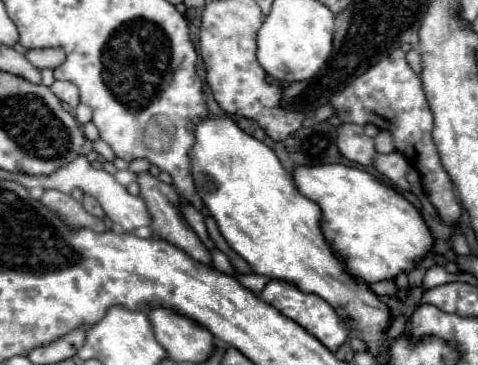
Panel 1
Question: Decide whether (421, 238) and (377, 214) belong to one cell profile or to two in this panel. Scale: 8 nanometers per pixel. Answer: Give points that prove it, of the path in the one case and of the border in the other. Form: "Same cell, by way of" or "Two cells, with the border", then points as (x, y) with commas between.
Same cell, by way of (404, 236)

